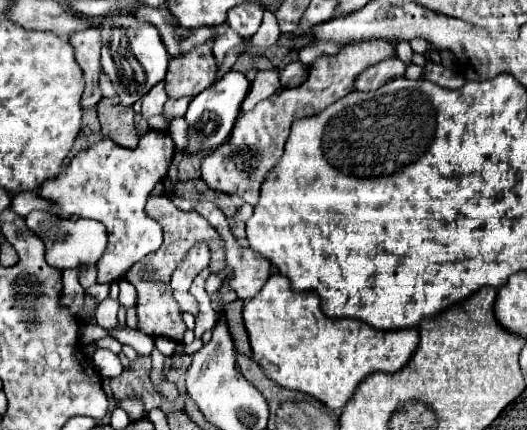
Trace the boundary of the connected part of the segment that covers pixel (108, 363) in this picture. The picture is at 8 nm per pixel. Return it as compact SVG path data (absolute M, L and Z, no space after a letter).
M97 349L97 351L93 353L91 361L93 361L95 369L99 371L99 375L101 375L101 377L105 377L105 379L119 377L119 375L121 375L121 371L123 371L119 357L117 357L115 353L111 353L109 349Z

